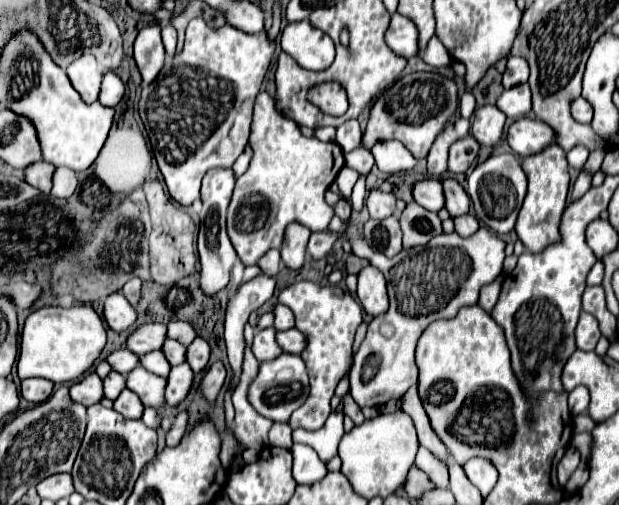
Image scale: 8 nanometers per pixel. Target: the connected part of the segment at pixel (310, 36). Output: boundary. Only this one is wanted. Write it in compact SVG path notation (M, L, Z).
M306 21L286 25L282 31L282 49L304 69L312 71L324 70L334 61L334 43L324 39L324 33Z

